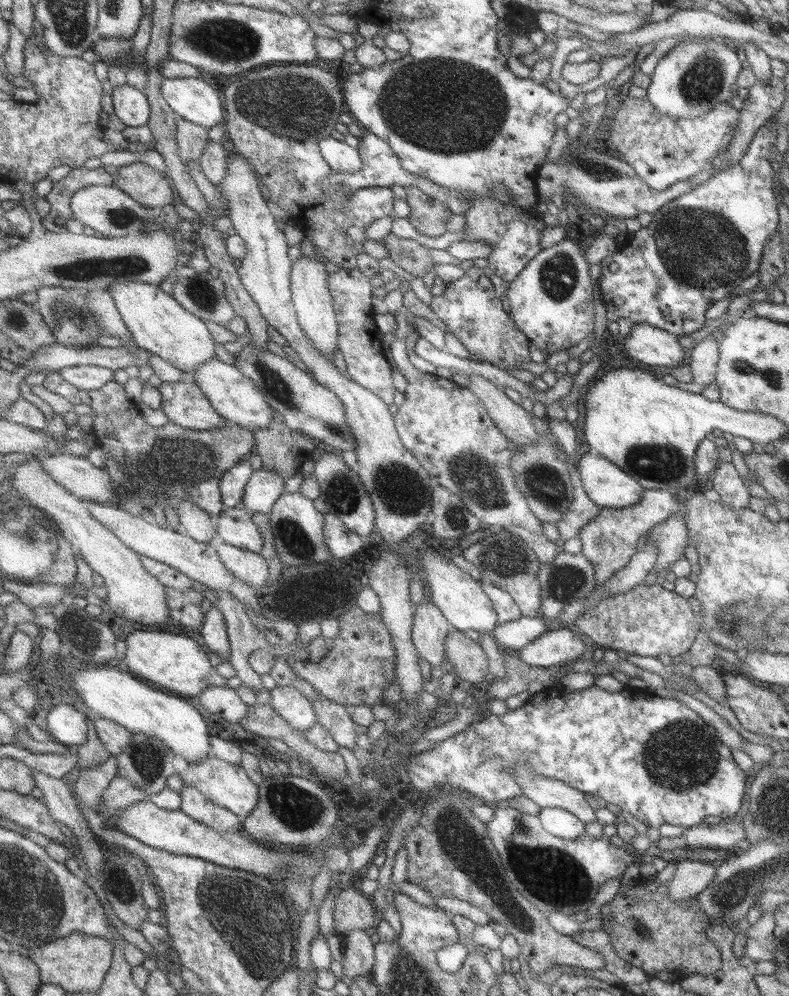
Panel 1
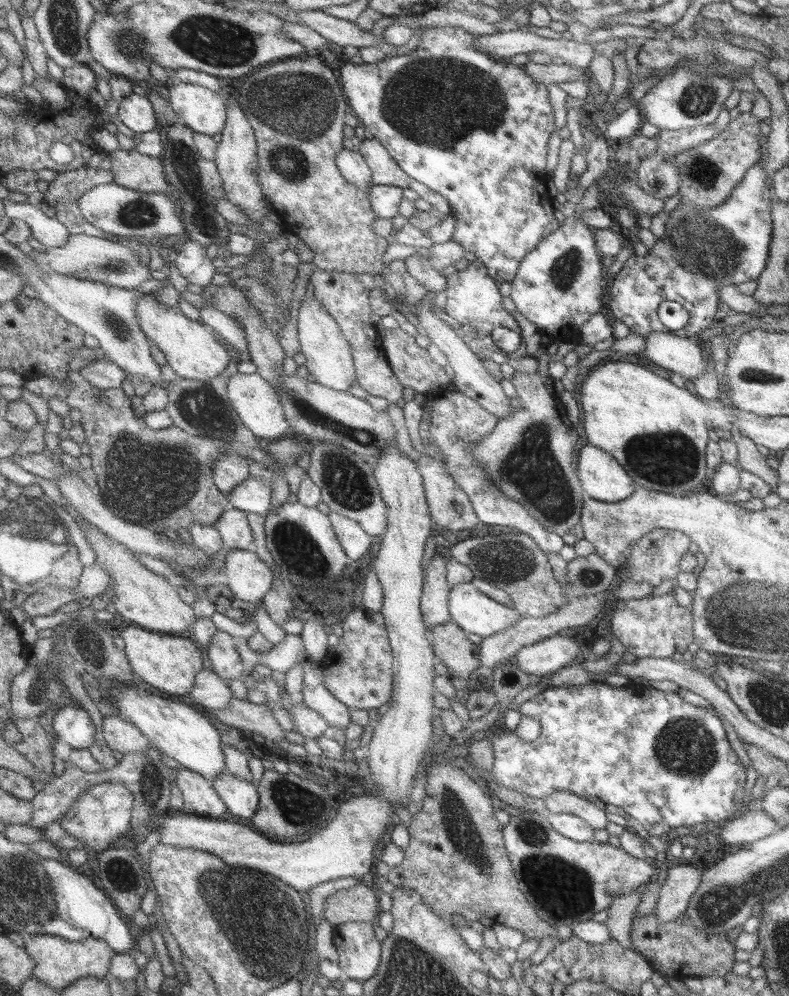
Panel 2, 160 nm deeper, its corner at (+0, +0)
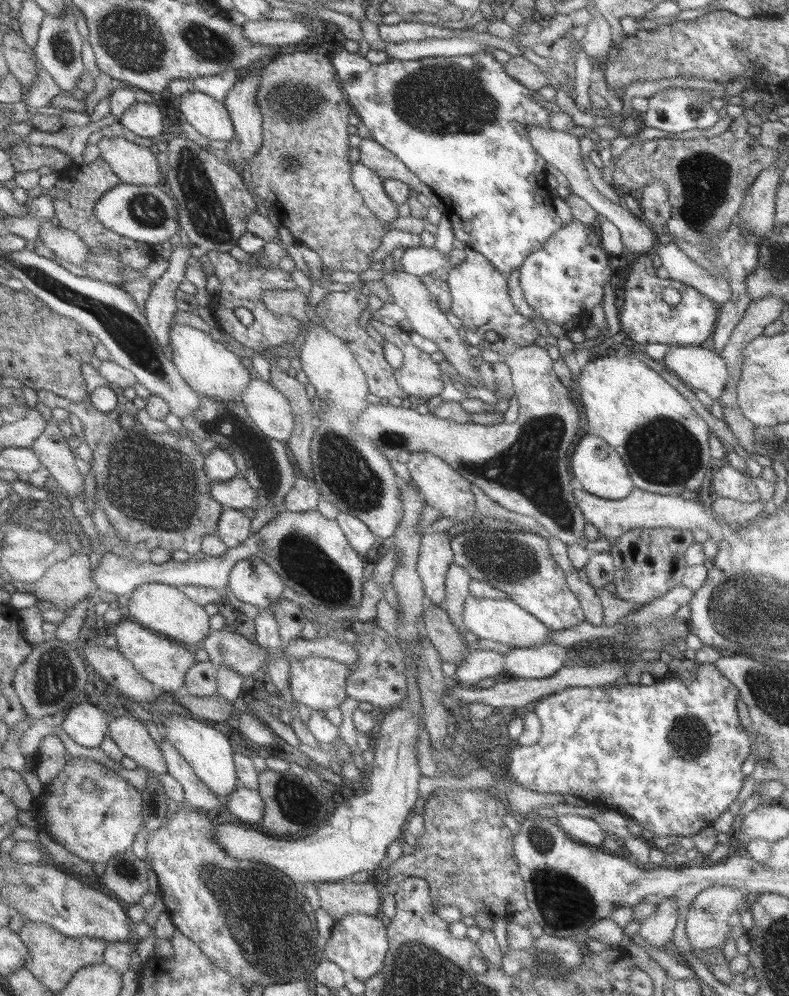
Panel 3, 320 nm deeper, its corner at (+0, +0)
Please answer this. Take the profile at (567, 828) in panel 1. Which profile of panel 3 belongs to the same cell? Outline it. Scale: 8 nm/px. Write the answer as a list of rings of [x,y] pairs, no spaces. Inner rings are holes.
[[[563,813],[557,814],[555,818],[557,826],[567,832],[576,842],[593,847],[599,847],[603,843],[606,834],[601,831],[601,828],[593,820],[580,818],[578,815],[563,815]]]

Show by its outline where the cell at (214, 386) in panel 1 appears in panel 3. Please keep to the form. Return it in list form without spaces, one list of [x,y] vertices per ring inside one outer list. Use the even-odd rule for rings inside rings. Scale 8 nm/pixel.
[[[253,378],[241,396],[249,418],[265,436],[284,443],[291,439],[296,422],[291,403],[271,382]]]

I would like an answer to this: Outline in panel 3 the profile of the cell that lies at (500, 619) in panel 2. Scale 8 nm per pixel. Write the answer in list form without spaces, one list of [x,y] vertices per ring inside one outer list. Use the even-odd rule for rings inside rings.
[[[470,596],[467,598],[465,612],[465,628],[473,633],[478,639],[495,641],[513,648],[531,648],[541,646],[548,643],[551,632],[549,628],[528,611],[522,609],[514,600],[507,599],[491,599],[491,598],[475,598]]]

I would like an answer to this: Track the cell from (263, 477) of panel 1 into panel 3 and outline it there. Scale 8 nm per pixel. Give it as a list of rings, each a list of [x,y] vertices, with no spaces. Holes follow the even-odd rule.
[[[243,478],[227,480],[227,482],[213,481],[213,499],[221,503],[225,509],[245,510],[257,504],[257,491]]]

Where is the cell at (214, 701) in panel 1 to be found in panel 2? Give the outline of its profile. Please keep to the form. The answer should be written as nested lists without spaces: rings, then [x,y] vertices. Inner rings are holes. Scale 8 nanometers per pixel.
[[[203,669],[197,673],[196,684],[189,693],[194,703],[213,712],[225,708],[233,698],[228,681],[211,669]]]

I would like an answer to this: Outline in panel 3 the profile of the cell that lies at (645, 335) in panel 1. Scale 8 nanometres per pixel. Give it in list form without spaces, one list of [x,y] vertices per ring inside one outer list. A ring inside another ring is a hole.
[[[673,345],[660,361],[688,388],[701,390],[718,400],[725,383],[727,368],[717,353],[701,346]]]

